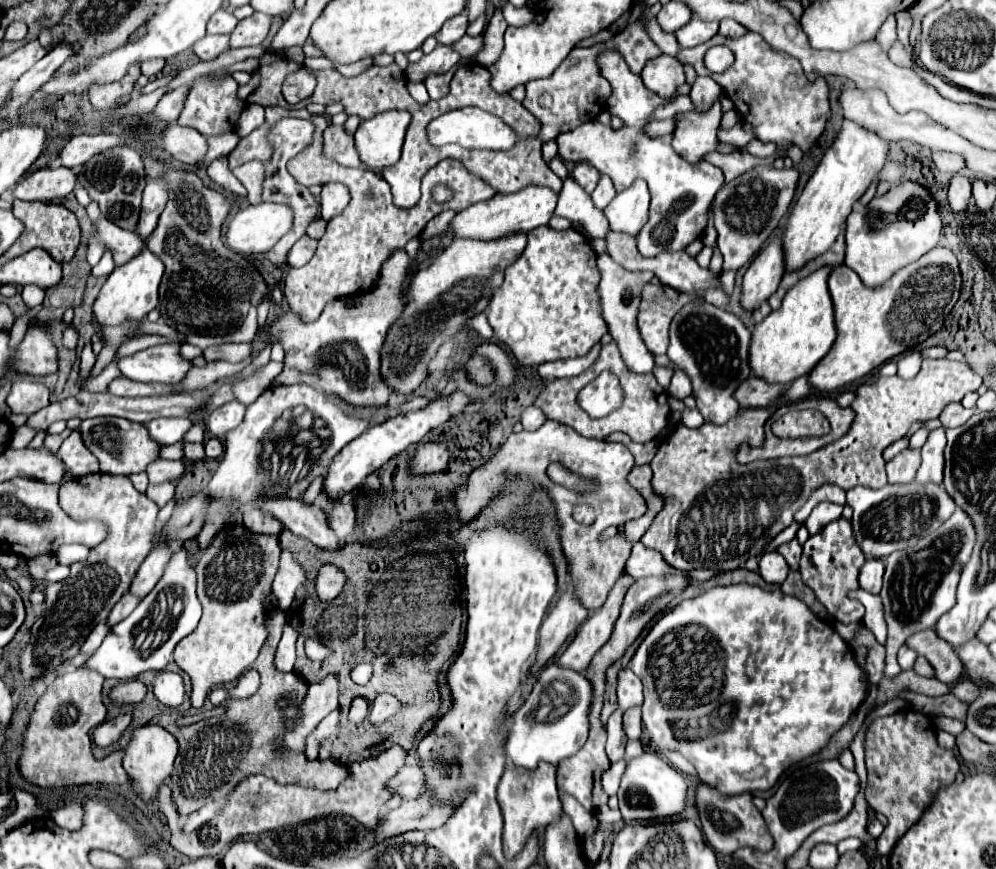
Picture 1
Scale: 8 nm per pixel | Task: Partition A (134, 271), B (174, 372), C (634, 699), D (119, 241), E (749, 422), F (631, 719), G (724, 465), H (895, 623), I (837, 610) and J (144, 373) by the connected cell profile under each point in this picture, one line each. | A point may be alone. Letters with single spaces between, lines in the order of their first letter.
A
B J
C
D
E G
F
H
I

